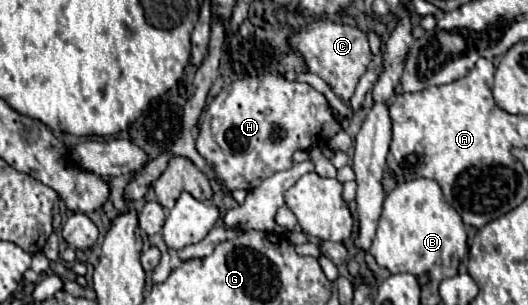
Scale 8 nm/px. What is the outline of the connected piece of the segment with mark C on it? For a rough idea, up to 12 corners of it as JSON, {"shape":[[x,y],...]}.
{"shape":[[312,22],[290,40],[342,100],[372,62],[366,34]]}

